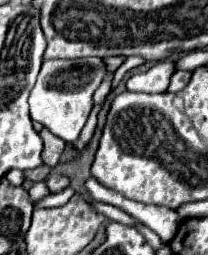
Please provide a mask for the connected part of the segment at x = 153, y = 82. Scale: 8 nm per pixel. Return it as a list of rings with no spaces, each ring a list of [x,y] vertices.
[[[165,59],[163,62],[157,62],[147,72],[131,76],[125,86],[129,92],[165,92],[169,88],[169,76],[175,69],[174,62]]]

